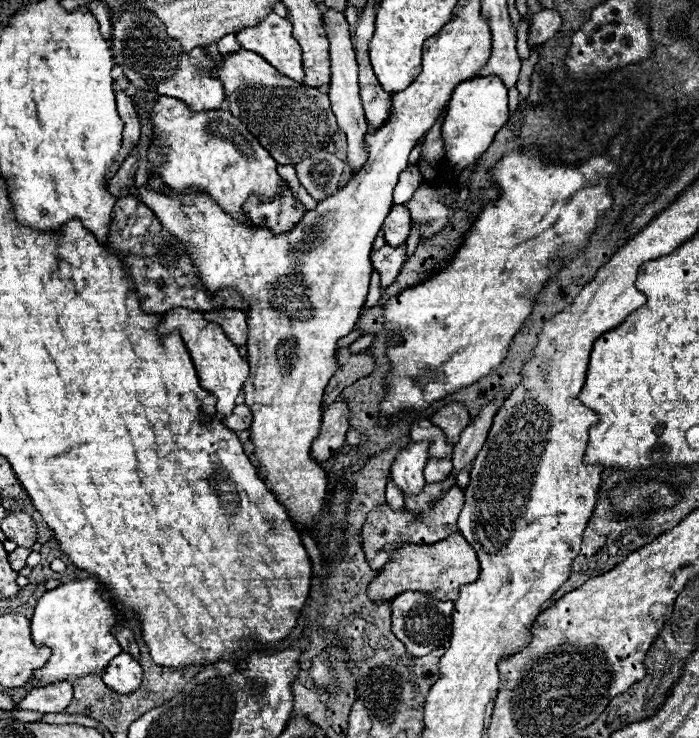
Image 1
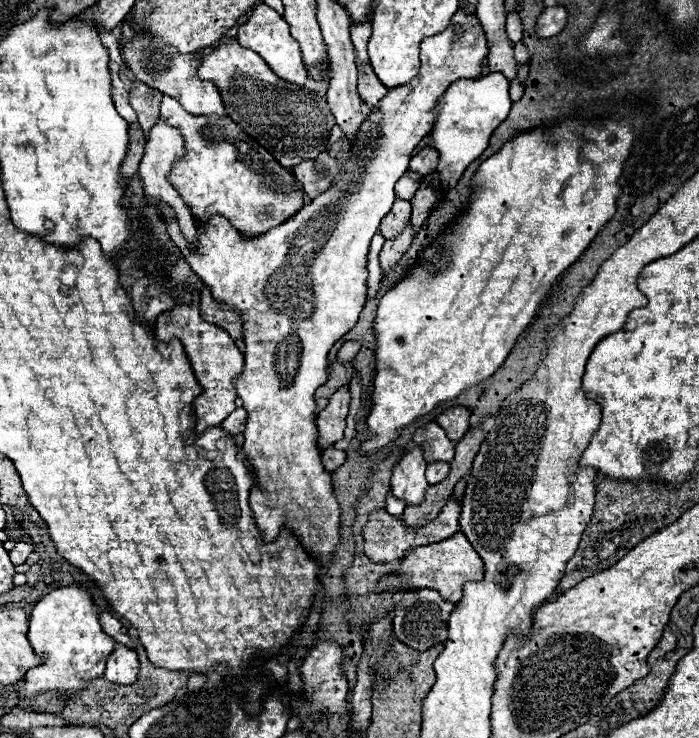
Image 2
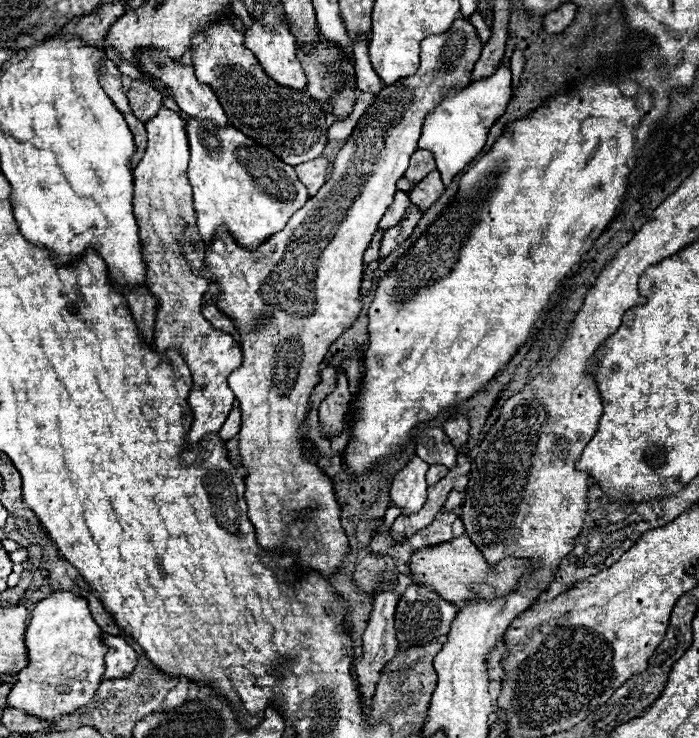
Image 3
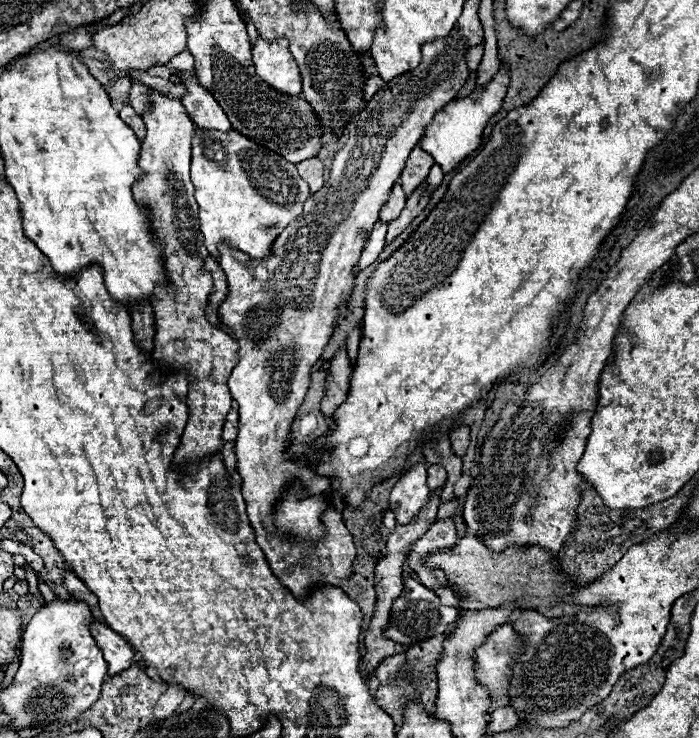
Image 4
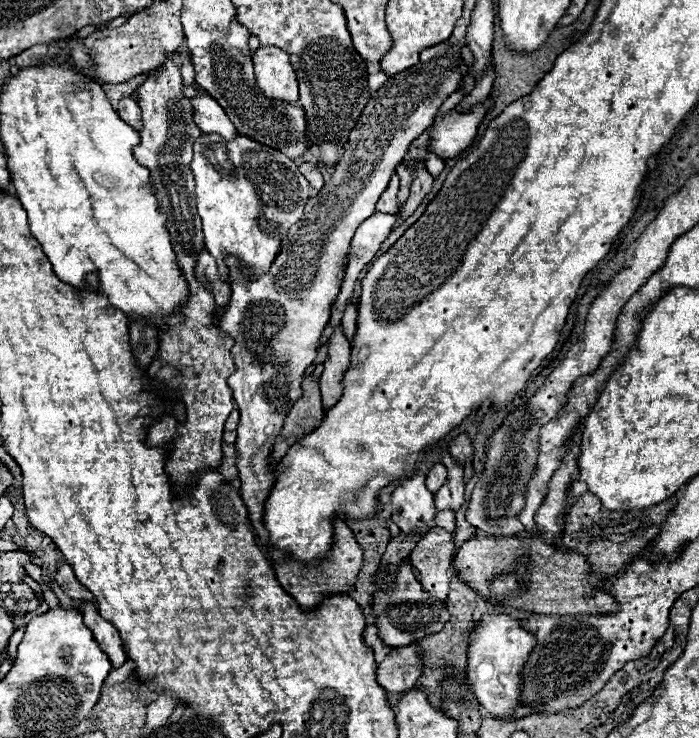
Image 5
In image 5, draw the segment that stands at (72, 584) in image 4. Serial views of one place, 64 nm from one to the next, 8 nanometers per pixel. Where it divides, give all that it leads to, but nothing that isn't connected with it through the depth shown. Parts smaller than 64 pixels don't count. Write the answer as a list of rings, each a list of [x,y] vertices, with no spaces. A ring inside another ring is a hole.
[[[62,562],[62,564],[58,566],[56,582],[58,582],[58,586],[60,586],[70,598],[74,598],[74,600],[86,600],[86,602],[96,604],[96,598],[74,578],[74,572],[72,572],[72,566],[70,566],[70,564]]]

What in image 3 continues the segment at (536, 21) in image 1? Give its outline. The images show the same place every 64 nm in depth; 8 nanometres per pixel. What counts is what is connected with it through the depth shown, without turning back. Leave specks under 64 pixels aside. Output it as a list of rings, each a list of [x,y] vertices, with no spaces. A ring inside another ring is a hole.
[[[574,4],[560,6],[560,10],[550,12],[544,18],[544,30],[546,32],[562,32],[574,20],[574,14],[576,14],[576,6]]]

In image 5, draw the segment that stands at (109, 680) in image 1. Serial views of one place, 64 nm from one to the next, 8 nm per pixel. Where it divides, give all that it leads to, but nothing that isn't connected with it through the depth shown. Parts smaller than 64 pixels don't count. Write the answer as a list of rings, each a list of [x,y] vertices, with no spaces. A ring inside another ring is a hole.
[[[76,602],[76,608],[80,608],[84,622],[92,630],[100,648],[108,654],[108,658],[112,662],[112,670],[120,668],[128,660],[128,654],[122,646],[122,640],[118,636],[118,630],[114,628],[114,624],[104,620],[92,602]]]

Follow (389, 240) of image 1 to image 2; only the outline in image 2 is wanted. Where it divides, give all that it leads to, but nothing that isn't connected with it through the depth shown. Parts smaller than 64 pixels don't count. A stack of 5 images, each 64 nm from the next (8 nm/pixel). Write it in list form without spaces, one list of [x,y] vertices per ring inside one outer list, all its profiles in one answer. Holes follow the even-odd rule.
[[[396,198],[392,210],[382,218],[382,224],[380,224],[380,234],[386,238],[386,236],[396,236],[402,232],[402,228],[408,224],[410,220],[410,202],[408,200],[402,200],[402,198]]]

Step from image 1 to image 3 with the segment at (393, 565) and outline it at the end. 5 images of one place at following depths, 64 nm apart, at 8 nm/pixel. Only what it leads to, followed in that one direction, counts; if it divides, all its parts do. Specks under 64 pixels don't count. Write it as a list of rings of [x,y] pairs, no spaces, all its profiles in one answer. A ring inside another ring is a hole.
[[[462,534],[460,538],[454,538],[452,542],[444,542],[444,544],[430,546],[430,548],[416,552],[410,560],[410,570],[422,586],[428,586],[430,590],[438,592],[444,600],[454,602],[454,604],[464,604],[476,596],[476,592],[474,592],[476,584],[492,586],[496,598],[508,596],[510,592],[516,590],[518,580],[524,578],[528,572],[532,572],[532,564],[534,564],[534,560],[508,556],[508,558],[500,560],[498,564],[490,566],[484,560],[480,548],[474,546],[466,534]]]

